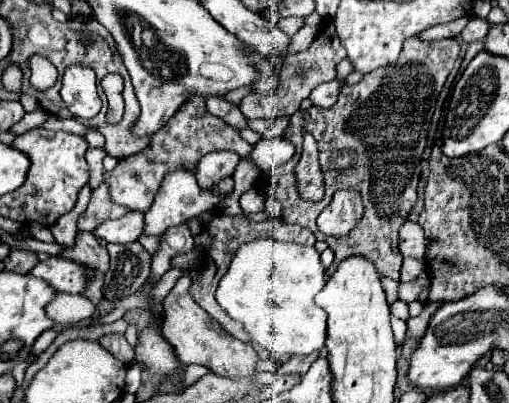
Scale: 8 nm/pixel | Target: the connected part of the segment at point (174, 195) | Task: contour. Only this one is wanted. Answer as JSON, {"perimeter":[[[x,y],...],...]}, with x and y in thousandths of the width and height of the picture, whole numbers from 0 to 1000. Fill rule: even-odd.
{"perimeter":[[[365,417],[338,422],[334,432],[322,437],[318,462],[314,462],[314,471],[310,471],[310,481],[303,491],[303,511],[295,511],[295,521],[287,526],[283,581],[318,586],[334,561],[346,561],[350,551],[358,551],[358,541],[385,541],[401,521],[424,516],[432,496],[436,491],[428,491],[420,476],[397,481],[397,471],[389,471],[389,452],[385,452],[385,442],[381,442],[381,432],[373,422],[365,422]]]}

